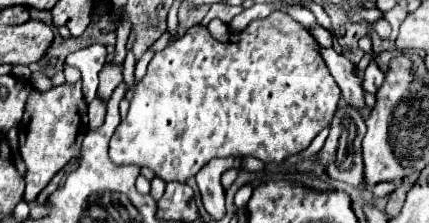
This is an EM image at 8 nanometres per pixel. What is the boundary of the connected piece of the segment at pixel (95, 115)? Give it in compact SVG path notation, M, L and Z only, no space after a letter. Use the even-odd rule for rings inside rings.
M98 97L88 105L88 127L90 129L98 129L102 123L104 123L104 115L106 115L106 103L100 101Z

